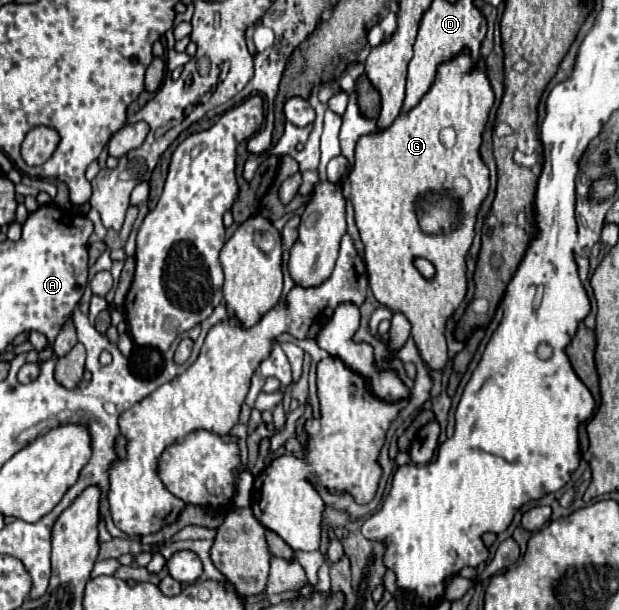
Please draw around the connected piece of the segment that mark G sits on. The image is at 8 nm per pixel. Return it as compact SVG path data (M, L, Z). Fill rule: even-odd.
M459 52L459 56L451 56L451 60L445 60L445 62L439 66L433 86L429 88L429 92L421 98L421 102L419 102L415 108L411 108L409 112L401 114L389 128L385 128L385 130L375 130L375 132L371 132L371 134L363 134L363 136L357 140L357 146L355 146L355 164L353 164L353 168L351 168L349 176L347 176L347 186L345 186L347 190L345 190L345 194L347 194L347 196L351 198L351 202L353 202L353 208L355 208L355 222L357 222L357 228L359 228L359 232L361 232L361 240L363 240L363 244L365 244L365 266L367 266L367 274L369 274L369 286L371 286L375 298L379 300L379 304L387 306L387 308L393 310L393 312L403 312L403 314L407 316L407 320L409 320L411 326L413 326L413 328L411 328L411 336L413 336L413 340L415 340L415 344L417 344L417 348L419 348L423 360L425 360L425 362L429 364L429 368L433 368L433 370L439 370L439 368L443 368L443 366L447 364L445 324L447 324L447 320L451 318L451 314L459 308L459 304L461 304L463 298L465 298L465 292L467 292L465 256L467 256L467 252L469 252L469 248L471 248L473 238L475 238L475 220L477 220L477 212L479 212L479 208L481 208L481 204L483 204L483 200L485 200L485 196L487 196L487 192L489 192L489 168L485 166L479 148L481 148L481 134L483 134L483 128L485 128L485 124L487 124L487 116L489 116L491 106L493 106L493 92L491 92L491 84L489 84L489 80L487 80L487 66L485 66L485 60L479 58L477 62L473 62L471 56L467 56L467 52ZM445 126L451 126L451 128L455 130L455 134L457 134L457 142L455 142L451 148L445 148L445 146L439 142L439 132L441 132ZM455 180L467 182L467 188L465 188L465 190L455 190ZM423 216L435 216L435 232L433 232L433 234L423 234L423 232L419 230L419 220L421 220ZM415 256L423 256L423 258L427 258L427 260L431 260L431 262L435 264L437 274L435 274L433 282L425 280L425 278L419 274L419 270L413 266L411 260L413 260Z

